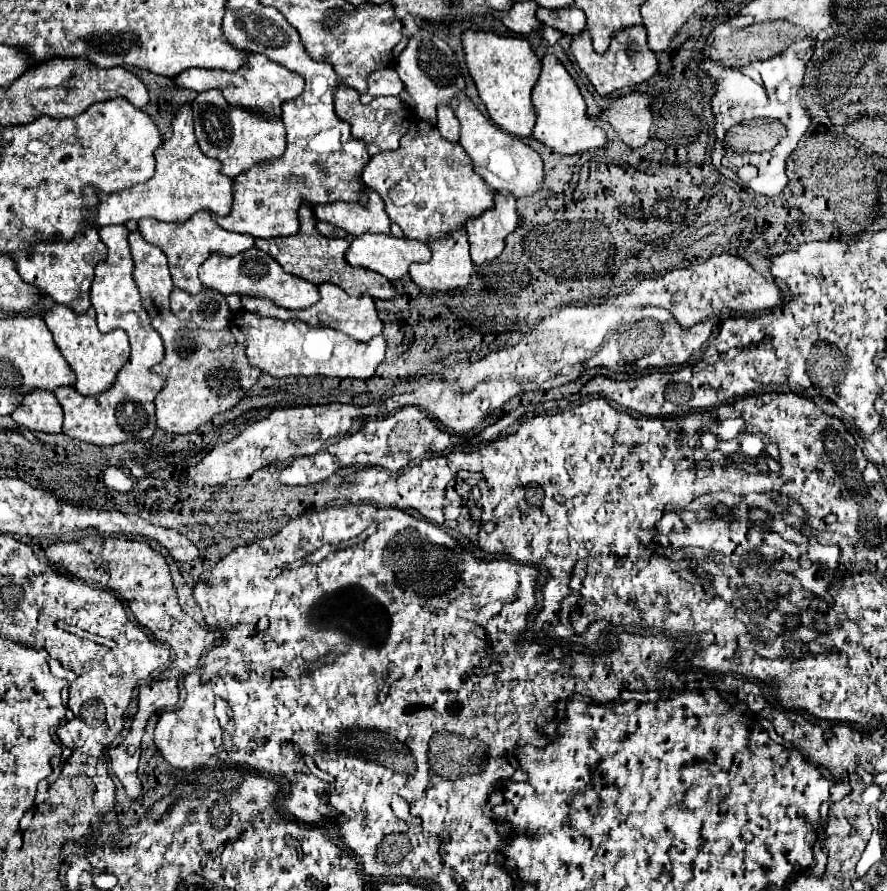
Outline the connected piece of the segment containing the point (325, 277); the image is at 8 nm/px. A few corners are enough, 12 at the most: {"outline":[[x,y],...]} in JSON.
{"outline":[[313,209],[273,257],[287,273],[349,295],[395,297],[393,285],[345,263],[347,239],[323,237]]}

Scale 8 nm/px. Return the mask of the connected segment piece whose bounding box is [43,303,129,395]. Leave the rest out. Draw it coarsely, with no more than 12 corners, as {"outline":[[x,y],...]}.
{"outline":[[55,303],[45,323],[77,375],[97,395],[129,359],[129,341],[97,329],[95,309],[79,315]]}

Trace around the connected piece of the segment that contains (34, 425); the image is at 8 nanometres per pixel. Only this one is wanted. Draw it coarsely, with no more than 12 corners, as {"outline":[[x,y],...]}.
{"outline":[[31,391],[11,417],[59,433],[63,409],[51,391]]}

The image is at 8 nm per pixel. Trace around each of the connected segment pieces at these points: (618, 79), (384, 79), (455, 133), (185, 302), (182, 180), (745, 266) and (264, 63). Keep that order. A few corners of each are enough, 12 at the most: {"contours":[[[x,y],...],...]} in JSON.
{"contours":[[[643,25],[615,35],[603,55],[589,33],[571,41],[579,69],[601,97],[657,71]],[[393,67],[373,71],[369,91],[361,95],[369,103],[379,95],[399,95],[403,87]],[[445,103],[437,107],[437,129],[449,141],[459,139],[459,121]],[[173,287],[171,311],[209,331],[231,323],[225,295]],[[189,103],[149,183],[97,197],[97,229],[231,211],[233,179],[199,149]],[[713,255],[641,279],[629,303],[669,309],[685,329],[757,315],[781,291],[747,261]],[[251,53],[235,73],[189,69],[177,87],[219,89],[227,103],[281,115],[301,75]]]}

